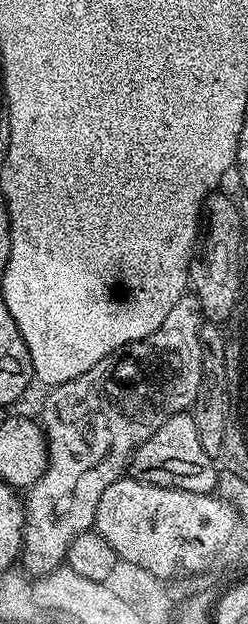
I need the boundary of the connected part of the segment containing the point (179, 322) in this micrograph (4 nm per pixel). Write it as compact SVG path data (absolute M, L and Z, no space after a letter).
M188 292L176 300L175 306L168 311L168 316L164 316L164 324L156 328L147 338L142 338L133 345L122 346L119 350L112 351L100 364L92 364L88 372L76 376L76 380L68 380L64 384L53 387L50 394L42 402L42 418L40 425L46 434L46 471L36 480L33 486L29 487L24 494L24 505L26 507L26 527L22 533L22 553L20 555L21 565L26 565L26 570L30 576L48 574L63 565L66 560L66 550L76 540L76 536L87 533L93 527L94 517L96 516L96 504L100 504L100 496L108 484L112 484L118 478L127 473L131 465L134 452L140 448L149 438L157 432L159 428L172 416L189 411L196 400L196 388L200 388L200 328L202 327L202 307L197 293Z

